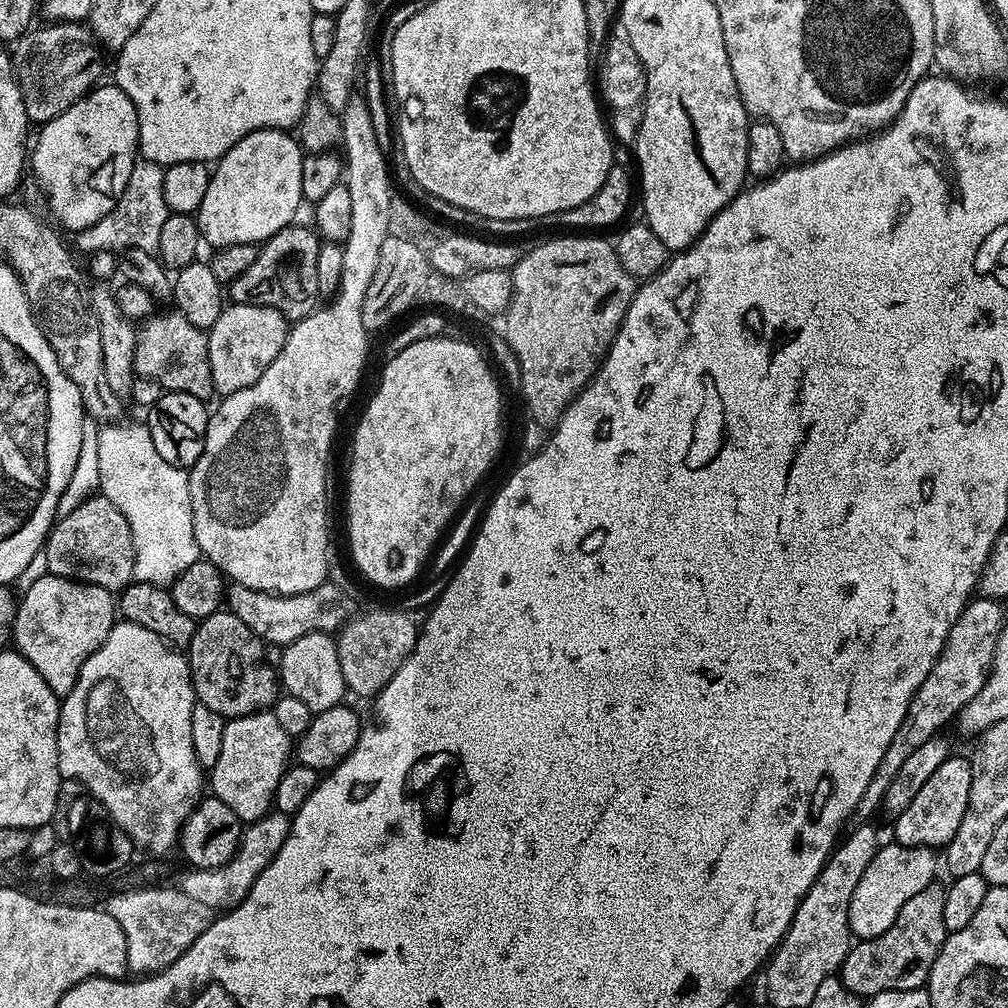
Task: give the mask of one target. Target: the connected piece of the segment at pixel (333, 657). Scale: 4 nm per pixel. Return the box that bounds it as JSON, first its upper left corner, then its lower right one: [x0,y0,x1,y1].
[278,632,345,713]

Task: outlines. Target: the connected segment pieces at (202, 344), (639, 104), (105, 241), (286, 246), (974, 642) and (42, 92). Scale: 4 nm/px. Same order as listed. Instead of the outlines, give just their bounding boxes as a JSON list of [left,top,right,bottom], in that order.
[[132,311,214,402],[596,20,645,146],[75,159,168,254],[230,227,322,321],[854,598,1006,822],[11,22,104,126]]

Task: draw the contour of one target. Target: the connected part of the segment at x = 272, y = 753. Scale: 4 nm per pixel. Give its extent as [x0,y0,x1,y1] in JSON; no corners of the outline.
[210,710,293,822]

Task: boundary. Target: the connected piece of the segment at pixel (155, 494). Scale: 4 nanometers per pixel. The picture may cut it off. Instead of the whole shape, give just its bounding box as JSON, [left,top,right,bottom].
[96,422,201,586]

